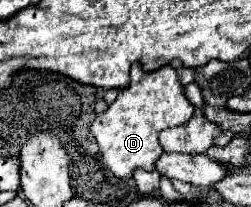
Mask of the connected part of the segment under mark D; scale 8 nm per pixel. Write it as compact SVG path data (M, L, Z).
M132 64L130 86L122 88L118 98L106 112L96 114L92 122L92 136L100 146L104 164L116 178L128 180L134 168L154 170L156 160L162 156L158 132L170 126L180 126L192 116L194 106L184 98L182 84L172 66L162 66L154 72L144 72L142 64Z

